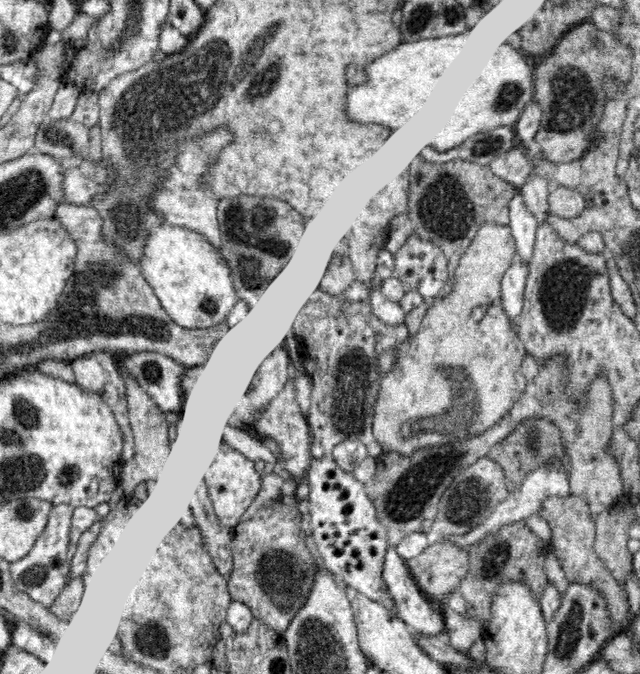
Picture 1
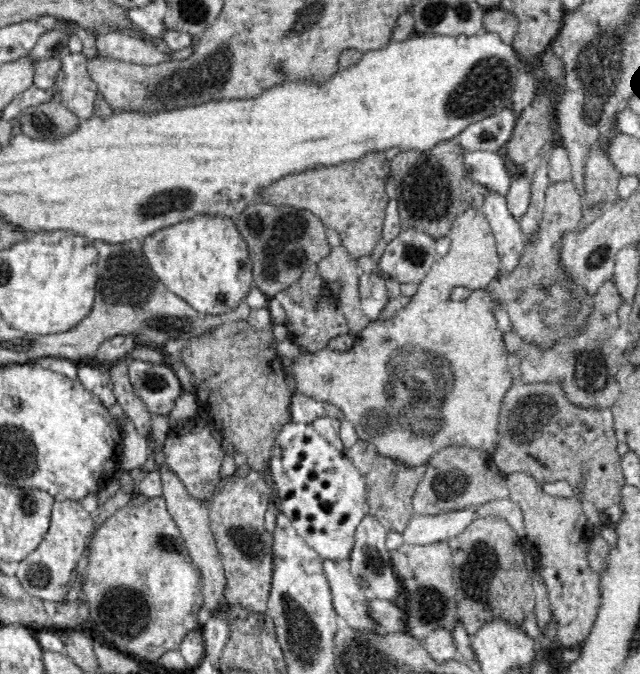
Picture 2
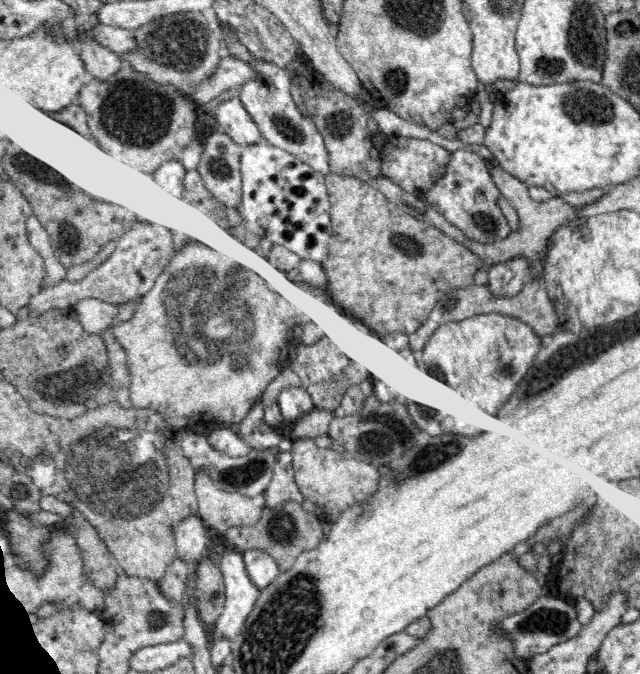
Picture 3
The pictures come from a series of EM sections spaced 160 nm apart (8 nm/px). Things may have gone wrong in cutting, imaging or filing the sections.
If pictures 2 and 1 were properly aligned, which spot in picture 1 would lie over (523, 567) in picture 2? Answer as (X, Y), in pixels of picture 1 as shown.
(536, 576)

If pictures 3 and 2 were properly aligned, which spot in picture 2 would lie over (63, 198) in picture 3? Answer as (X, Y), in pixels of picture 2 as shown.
(483, 579)

